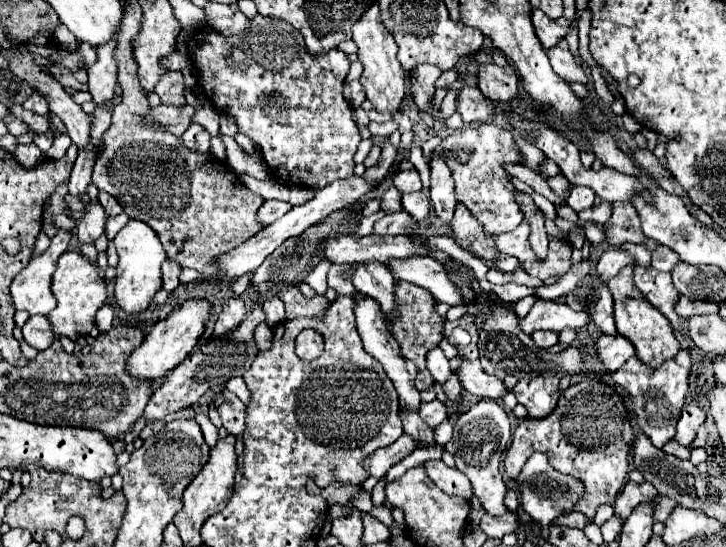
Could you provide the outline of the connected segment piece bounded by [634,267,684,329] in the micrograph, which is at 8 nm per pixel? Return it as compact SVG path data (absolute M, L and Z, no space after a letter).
M634 267L634 283L642 291L642 295L666 315L674 329L682 329L684 319L674 313L674 301L678 301L680 293L674 289L670 273L660 273L652 267Z

